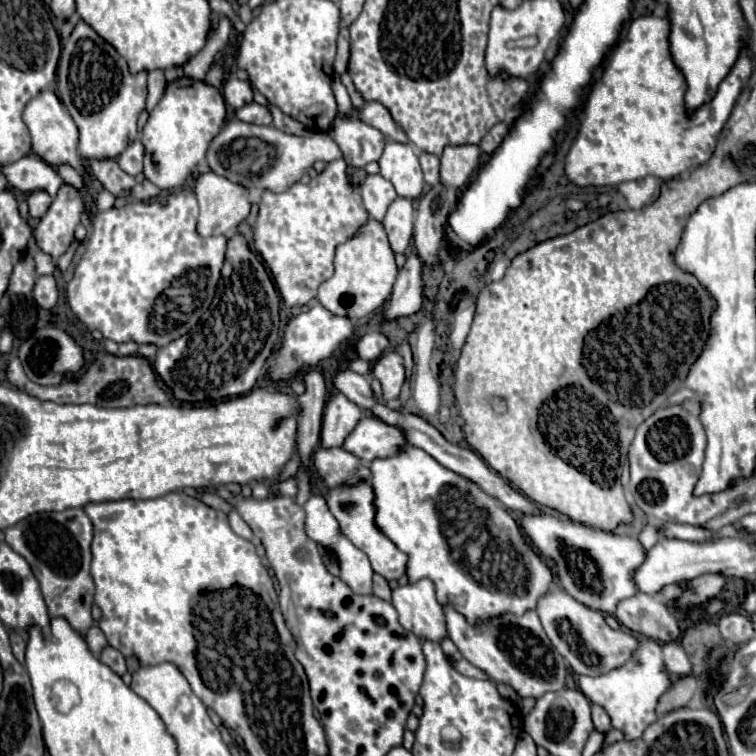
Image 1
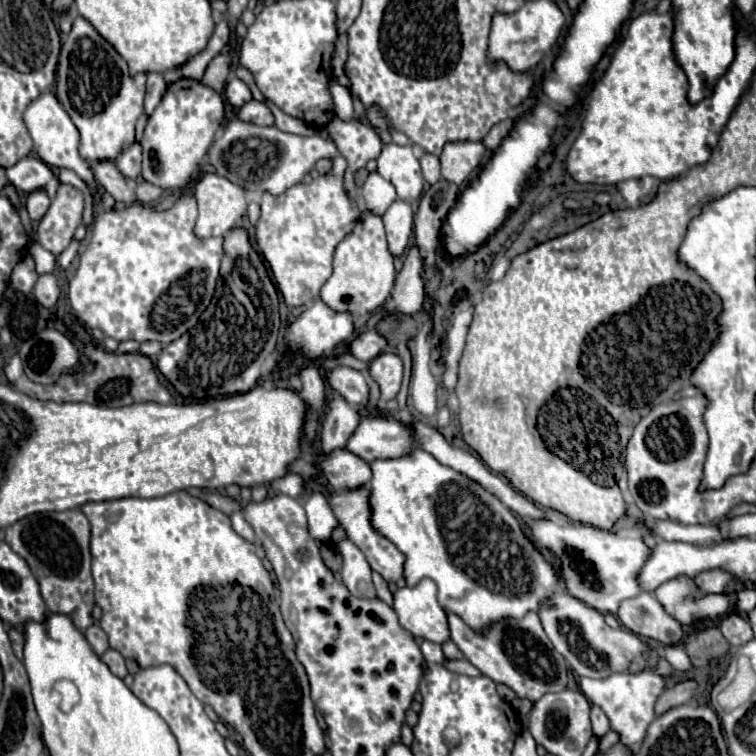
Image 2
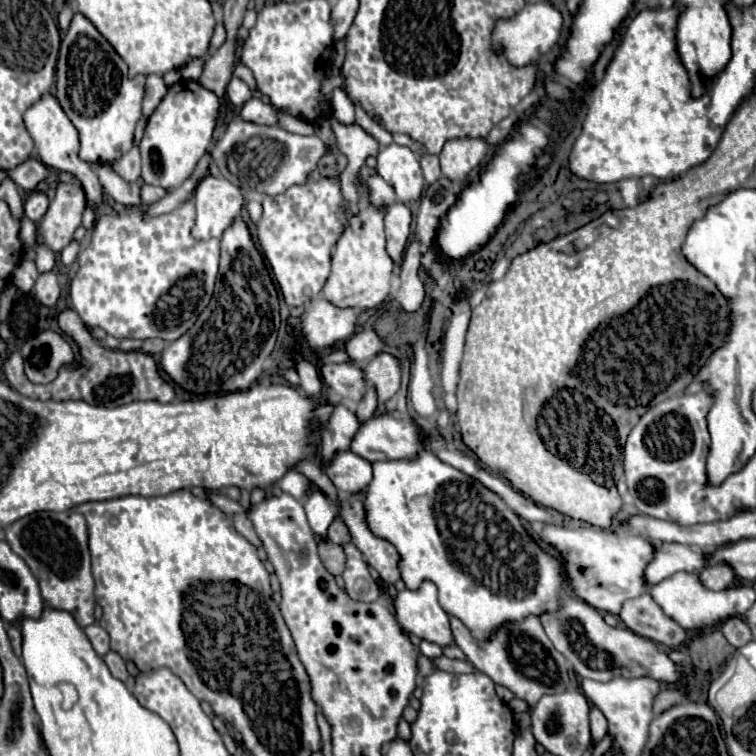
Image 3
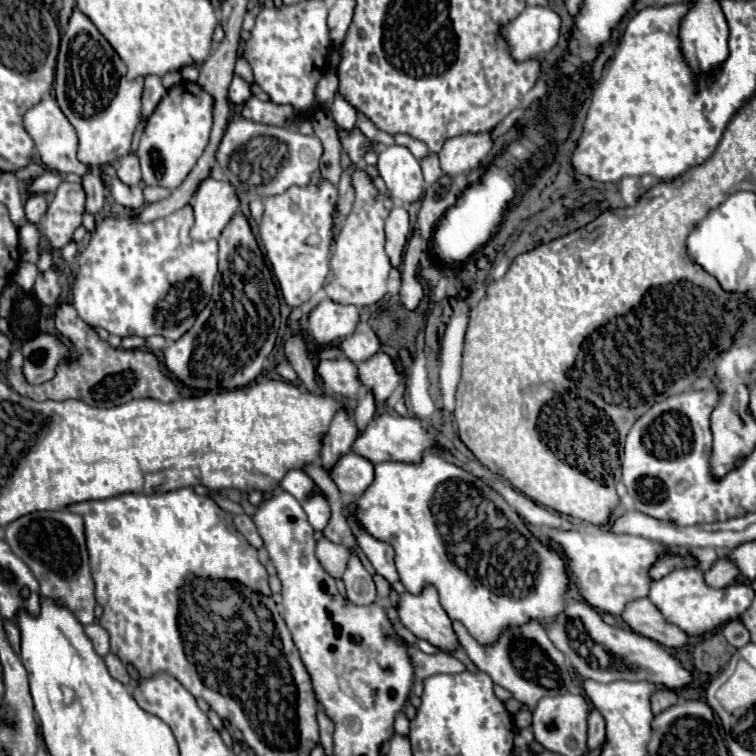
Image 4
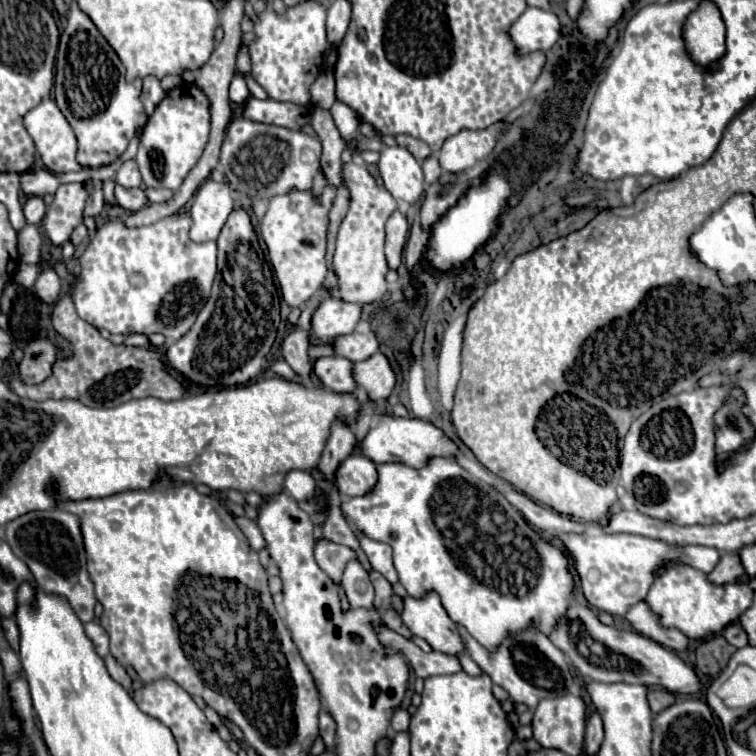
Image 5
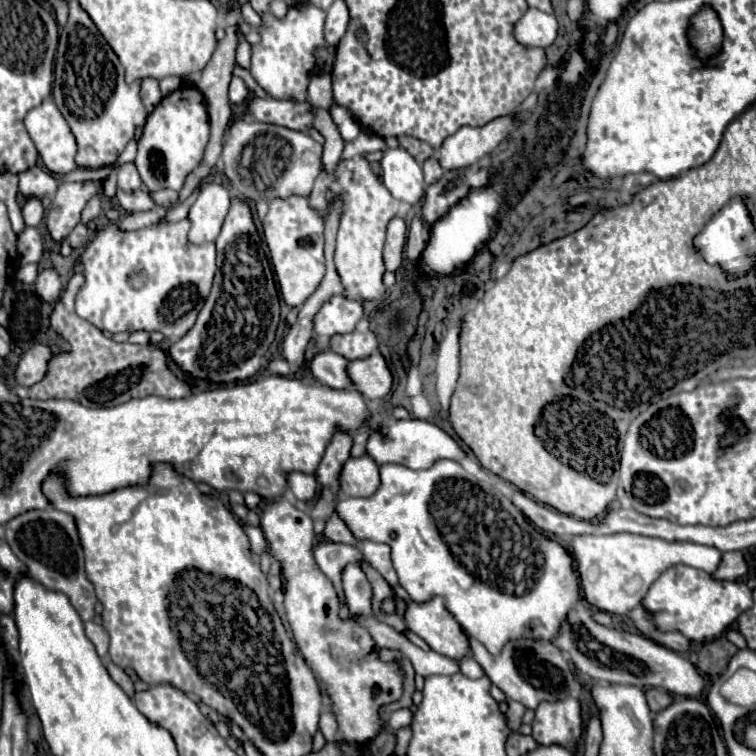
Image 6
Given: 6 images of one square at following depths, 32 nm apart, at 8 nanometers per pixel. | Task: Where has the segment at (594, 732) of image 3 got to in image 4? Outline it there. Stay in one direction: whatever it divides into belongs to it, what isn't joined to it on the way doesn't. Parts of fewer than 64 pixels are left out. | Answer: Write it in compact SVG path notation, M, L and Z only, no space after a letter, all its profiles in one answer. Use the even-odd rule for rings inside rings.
M598 710L590 712L588 718L588 752L596 750L602 742L604 742L606 734L604 734L604 718Z

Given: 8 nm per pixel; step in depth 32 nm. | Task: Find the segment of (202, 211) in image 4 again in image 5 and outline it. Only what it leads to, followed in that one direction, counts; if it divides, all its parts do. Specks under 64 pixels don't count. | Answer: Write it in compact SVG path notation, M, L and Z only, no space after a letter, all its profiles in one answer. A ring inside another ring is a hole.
M206 180L198 188L190 210L192 214L190 240L198 244L216 240L232 208L234 208L234 198L230 186L224 182Z

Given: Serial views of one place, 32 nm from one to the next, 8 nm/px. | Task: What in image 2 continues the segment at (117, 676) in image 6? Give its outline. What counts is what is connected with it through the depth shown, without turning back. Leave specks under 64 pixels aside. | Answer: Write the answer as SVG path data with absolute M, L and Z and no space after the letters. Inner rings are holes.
M108 650L104 656L102 656L102 660L108 664L108 668L110 668L110 672L114 674L114 676L118 676L118 678L126 678L126 664L124 664L124 658L122 658L122 654L118 654L116 650Z

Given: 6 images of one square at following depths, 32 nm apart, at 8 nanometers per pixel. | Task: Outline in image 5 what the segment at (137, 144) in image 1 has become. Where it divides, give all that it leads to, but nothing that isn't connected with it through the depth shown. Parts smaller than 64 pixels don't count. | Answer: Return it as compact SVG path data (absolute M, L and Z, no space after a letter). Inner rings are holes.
M128 160L124 162L118 172L116 172L116 182L124 188L138 188L142 186L142 178L140 178L140 172L138 172L138 166L134 160Z

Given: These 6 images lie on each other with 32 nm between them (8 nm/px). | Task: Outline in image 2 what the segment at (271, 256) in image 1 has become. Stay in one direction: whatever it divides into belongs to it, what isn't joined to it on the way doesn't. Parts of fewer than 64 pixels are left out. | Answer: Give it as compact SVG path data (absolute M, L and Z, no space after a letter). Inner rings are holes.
M336 156L332 172L314 178L310 184L296 184L286 194L262 196L262 216L256 222L256 240L268 260L286 306L302 306L318 296L322 284L332 274L332 254L336 244L360 220L362 208L350 200L342 186L346 170L344 156Z

